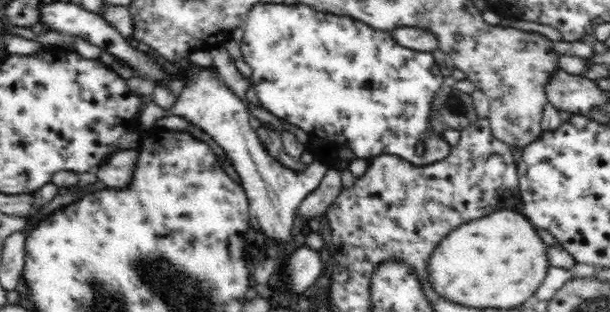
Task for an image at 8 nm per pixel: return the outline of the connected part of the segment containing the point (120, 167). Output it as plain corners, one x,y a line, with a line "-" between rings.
124,149
112,153
112,157
101,163
94,173
108,188
125,188
134,179
136,165
138,165
138,151

